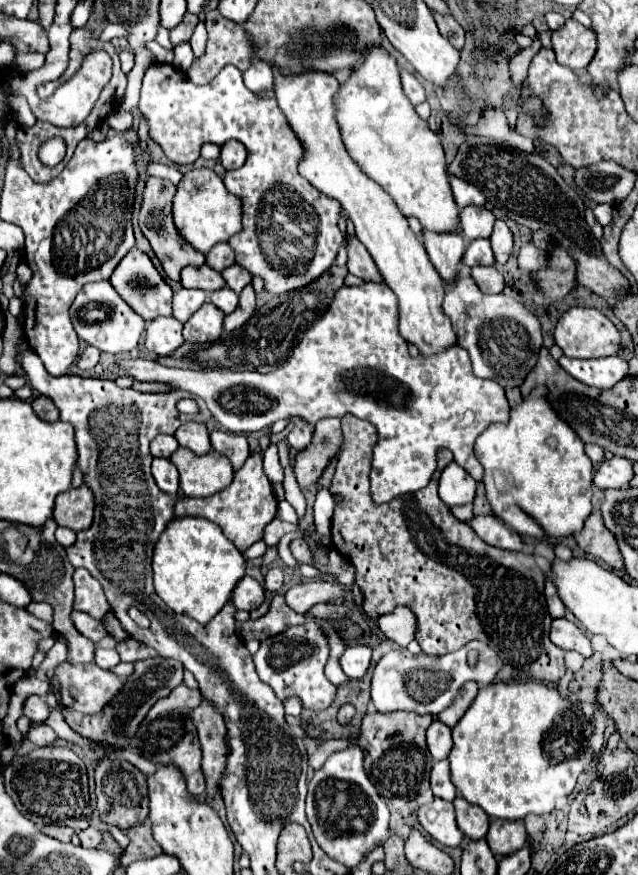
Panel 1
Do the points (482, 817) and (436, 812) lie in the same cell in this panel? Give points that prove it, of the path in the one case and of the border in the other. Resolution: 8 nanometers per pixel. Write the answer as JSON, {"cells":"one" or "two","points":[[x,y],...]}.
{"cells":"two","points":[[453,802],[455,808],[455,819],[458,823],[458,828],[462,830],[463,835],[466,835],[467,838]]}

